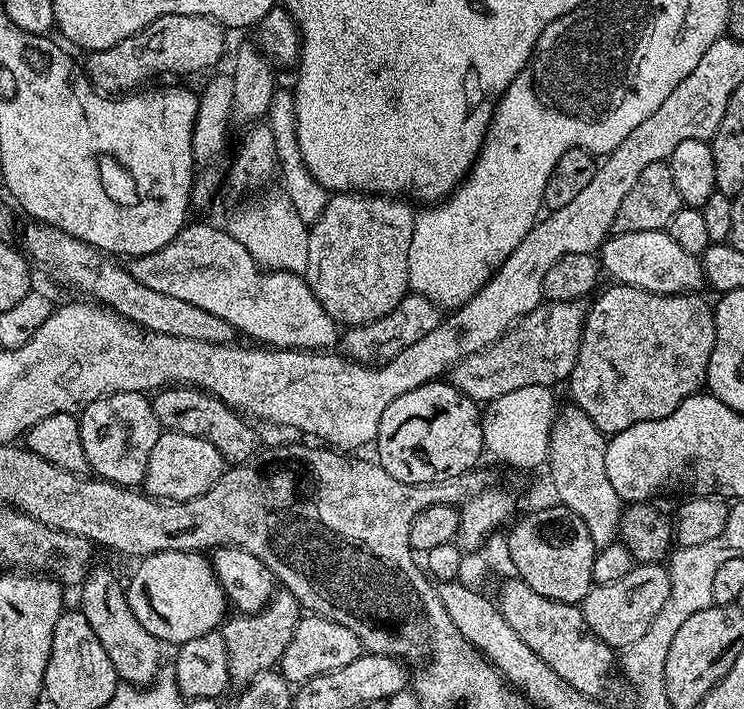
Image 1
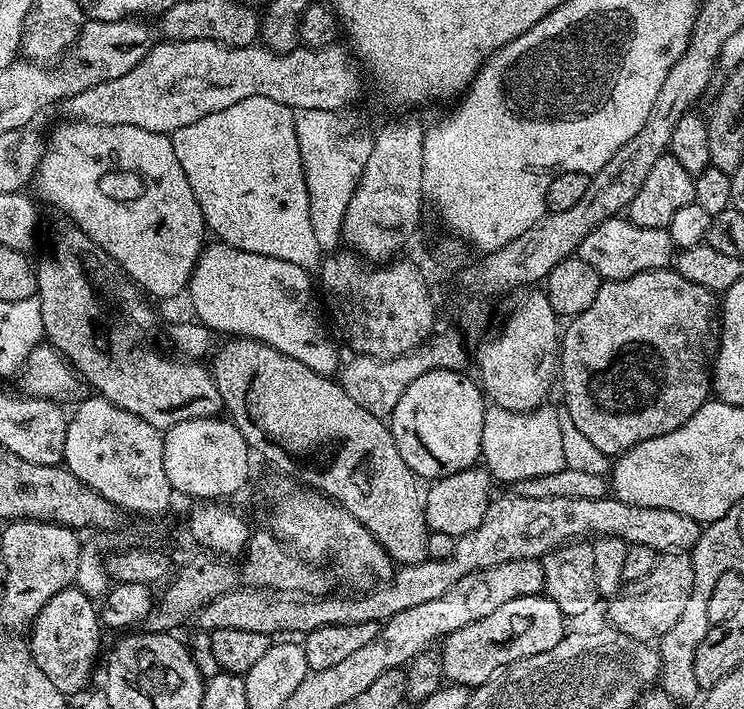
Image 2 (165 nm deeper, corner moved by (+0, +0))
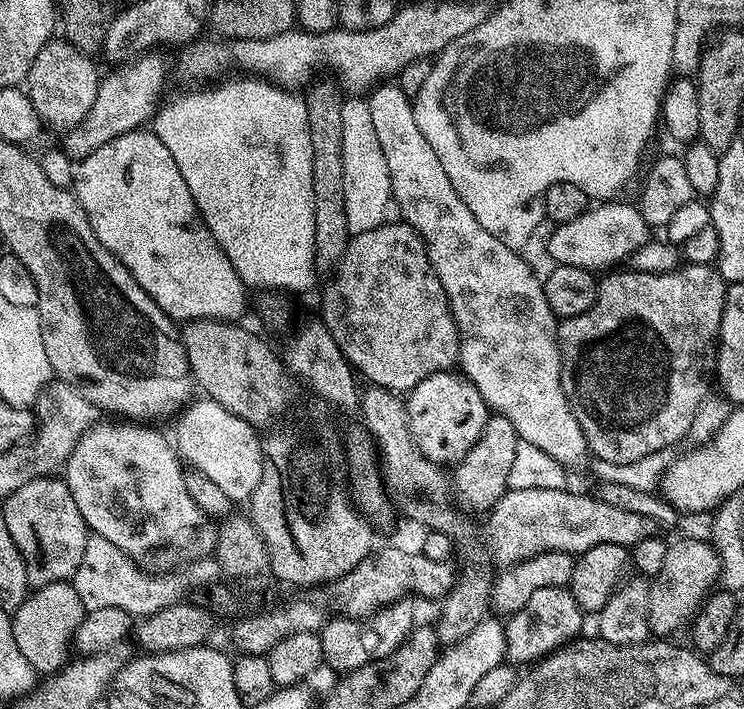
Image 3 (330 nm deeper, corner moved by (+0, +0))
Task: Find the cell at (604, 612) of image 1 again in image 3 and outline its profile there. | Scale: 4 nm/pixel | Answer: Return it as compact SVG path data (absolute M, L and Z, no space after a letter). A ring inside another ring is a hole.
M673 539L666 550L662 570L658 570L658 574L650 580L648 627L651 635L656 638L668 638L671 637L671 632L678 631L684 623L685 627L699 612L700 605L708 599L710 590L717 587L721 576L720 555L707 539Z

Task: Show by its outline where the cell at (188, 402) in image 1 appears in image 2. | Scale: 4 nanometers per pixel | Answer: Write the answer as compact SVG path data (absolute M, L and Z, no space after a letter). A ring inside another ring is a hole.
M64 222L52 240L52 257L41 264L37 263L35 269L44 340L72 365L83 383L85 380L92 384L93 393L161 430L178 426L178 422L190 422L198 418L211 420L221 415L224 403L218 394L218 386L212 380L211 371L205 365L203 368L203 363L177 358L175 355L163 356L156 348L132 348L128 352L128 316L138 327L150 327L152 312L148 309L149 301L118 267L114 258L107 256L81 228L71 222Z

